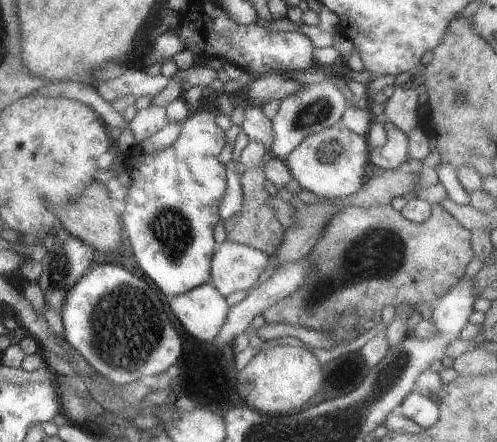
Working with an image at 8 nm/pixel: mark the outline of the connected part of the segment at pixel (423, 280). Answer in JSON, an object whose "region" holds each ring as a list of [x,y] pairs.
{"region":[[[377,204],[369,208],[347,206],[335,212],[327,222],[329,224],[323,228],[321,238],[306,255],[313,256],[317,260],[317,268],[311,269],[305,276],[303,284],[297,286],[289,296],[277,300],[260,315],[265,323],[286,323],[289,326],[315,330],[321,326],[331,326],[345,312],[359,310],[363,316],[359,330],[365,333],[380,322],[385,306],[395,307],[397,304],[414,306],[423,300],[432,302],[441,296],[468,270],[469,262],[475,257],[470,246],[471,232],[461,226],[442,206],[435,204],[431,205],[430,216],[421,223],[405,220],[390,204]]]}

